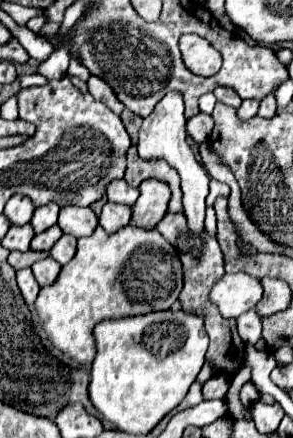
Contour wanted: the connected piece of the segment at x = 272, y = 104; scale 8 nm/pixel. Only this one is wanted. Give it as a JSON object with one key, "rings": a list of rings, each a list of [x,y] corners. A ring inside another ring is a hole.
{"rings":[[[267,94],[267,98],[261,100],[261,108],[259,108],[259,116],[263,118],[271,118],[277,110],[277,102],[275,102],[275,94]]]}

